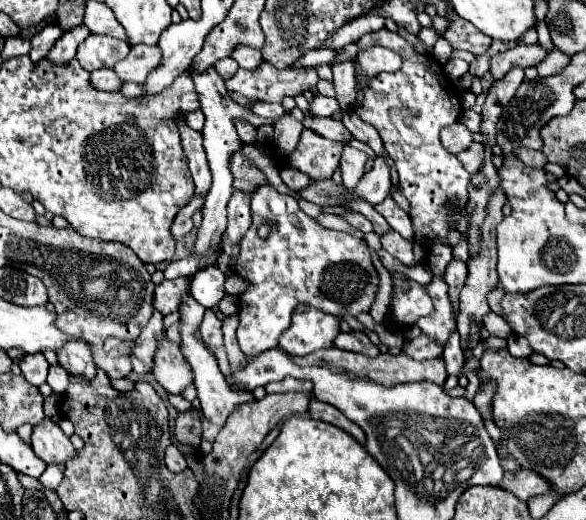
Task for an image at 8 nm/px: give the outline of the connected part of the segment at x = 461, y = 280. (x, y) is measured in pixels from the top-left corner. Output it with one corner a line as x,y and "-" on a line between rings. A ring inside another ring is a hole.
452,259
446,267
446,273
444,273
444,279
450,287
450,299
458,311
458,295
466,283
466,277
468,277
468,269
466,269
466,263
460,261
460,259

